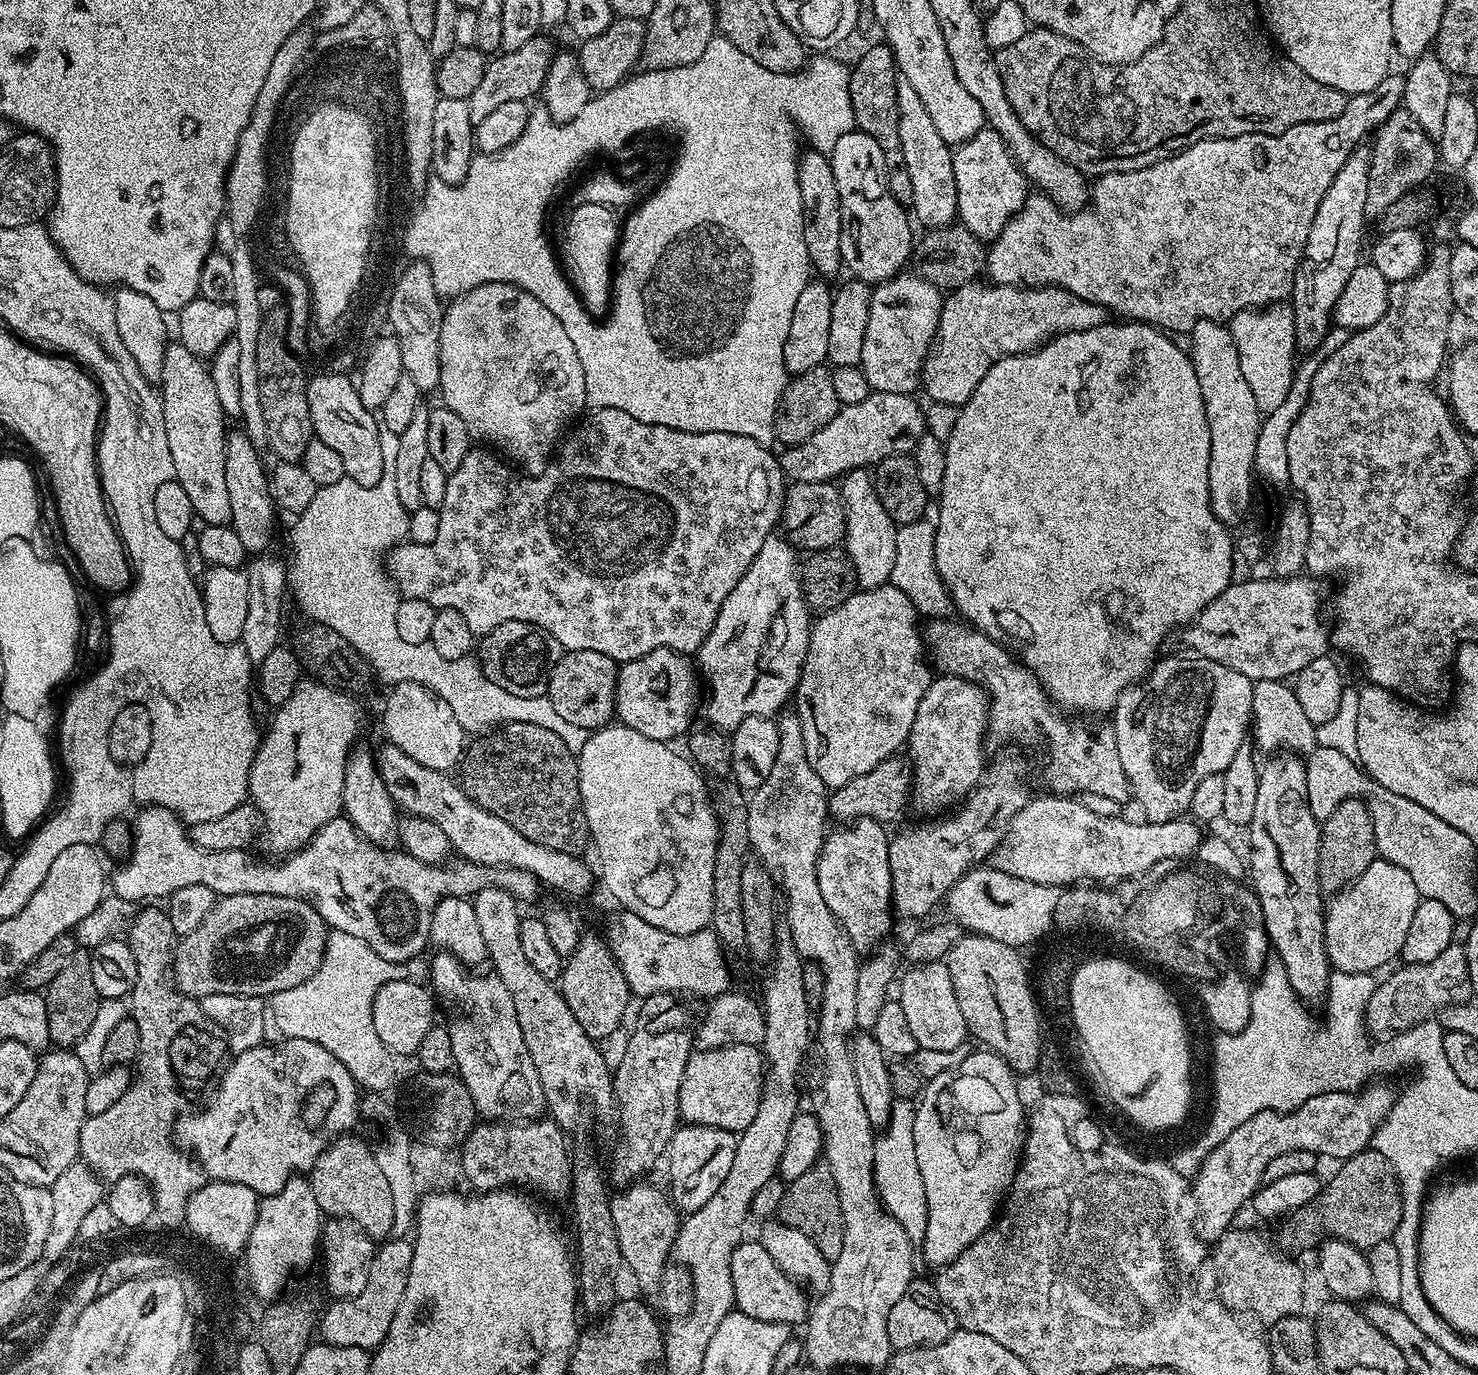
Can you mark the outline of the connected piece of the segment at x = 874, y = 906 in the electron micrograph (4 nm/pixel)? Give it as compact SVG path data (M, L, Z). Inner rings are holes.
M868 816L837 828L840 828L837 832L829 831L824 837L818 858L818 890L822 890L822 899L826 901L826 906L830 906L830 914L834 914L836 921L844 928L857 953L868 954L889 939L888 931L892 928L892 920L894 921L892 875L888 857L890 832L885 825Z

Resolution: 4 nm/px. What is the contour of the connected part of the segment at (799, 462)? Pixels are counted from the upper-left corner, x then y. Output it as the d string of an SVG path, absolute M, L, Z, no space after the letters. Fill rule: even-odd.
M869 391L862 402L843 405L840 412L834 414L826 426L810 434L806 442L785 447L784 456L782 452L779 457L780 466L792 482L832 482L856 468L875 466L891 456L915 453L918 438L922 438L925 431L925 409L916 398Z

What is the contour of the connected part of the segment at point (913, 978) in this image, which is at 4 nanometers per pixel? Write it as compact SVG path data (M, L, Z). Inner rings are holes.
M947 963L917 964L907 970L909 972L904 972L898 980L898 999L906 1013L906 1023L914 1033L916 1047L954 1050L959 1044L965 1043L969 1039L966 1018L962 1018L962 1009L958 1007L958 994L954 994L954 982L950 982Z

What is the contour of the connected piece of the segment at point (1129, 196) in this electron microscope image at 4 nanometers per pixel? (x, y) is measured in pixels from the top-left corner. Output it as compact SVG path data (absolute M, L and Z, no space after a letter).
M1390 74L1374 86L1374 90L1366 90L1357 96L1348 97L1346 110L1338 114L1338 118L1330 118L1313 124L1299 124L1286 130L1281 136L1266 134L1242 134L1241 136L1218 136L1214 140L1199 140L1171 156L1160 160L1157 164L1146 166L1137 172L1111 172L1099 177L1090 188L1090 206L1076 211L1062 210L1049 196L1030 194L1024 199L1022 210L1002 230L997 240L991 241L986 252L986 276L994 284L1014 284L1017 286L1055 286L1065 288L1070 294L1082 298L1091 304L1102 306L1109 313L1117 312L1117 317L1127 318L1132 322L1151 324L1161 330L1177 334L1188 334L1200 319L1219 322L1231 321L1234 314L1246 312L1250 308L1261 309L1287 301L1292 294L1294 274L1304 256L1304 243L1310 234L1310 226L1314 222L1314 214L1318 214L1318 202L1326 198L1326 190L1330 190L1330 182L1338 175L1338 170L1350 158L1352 151L1361 147L1364 140L1373 135L1380 125L1390 118L1395 108L1401 107L1404 98L1404 76Z

